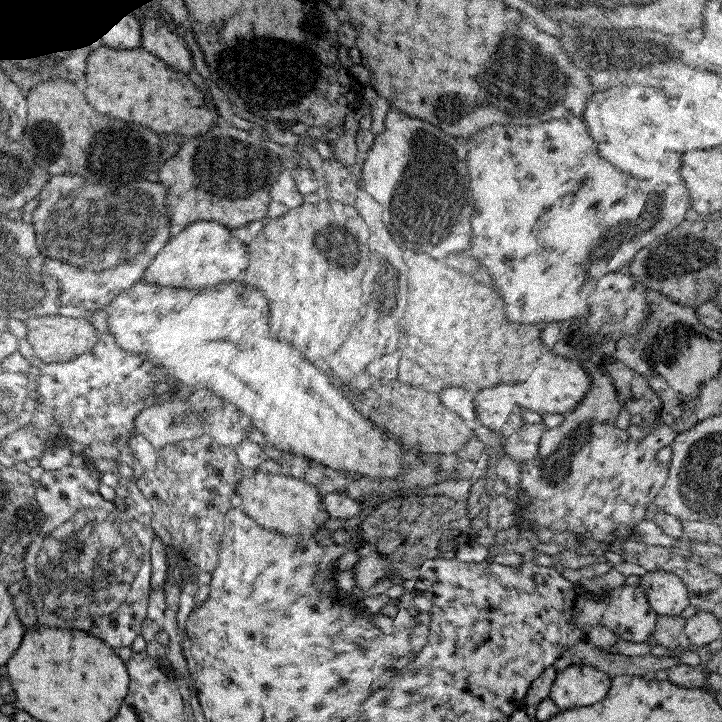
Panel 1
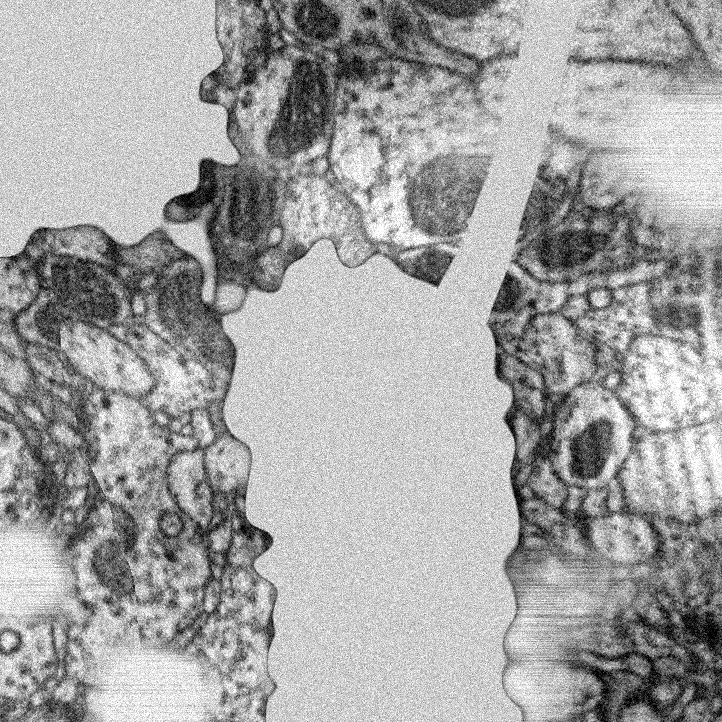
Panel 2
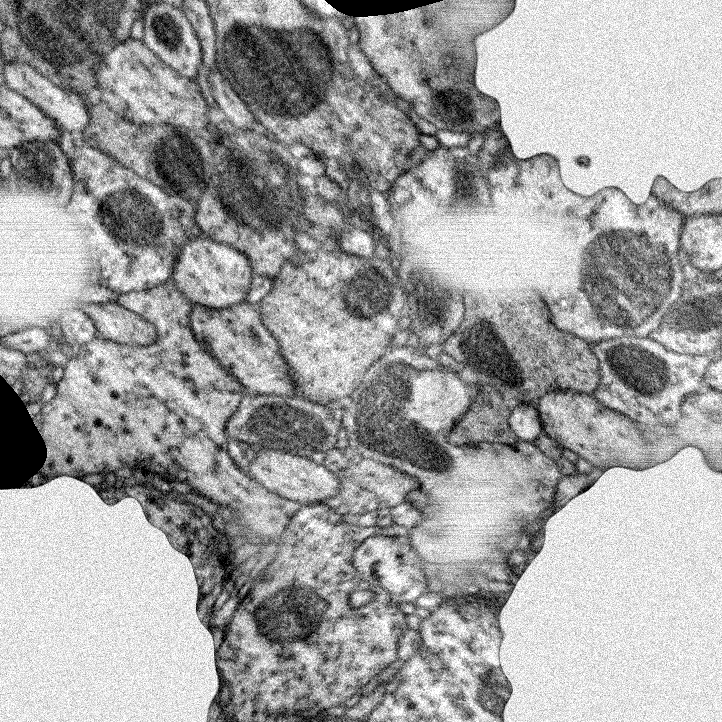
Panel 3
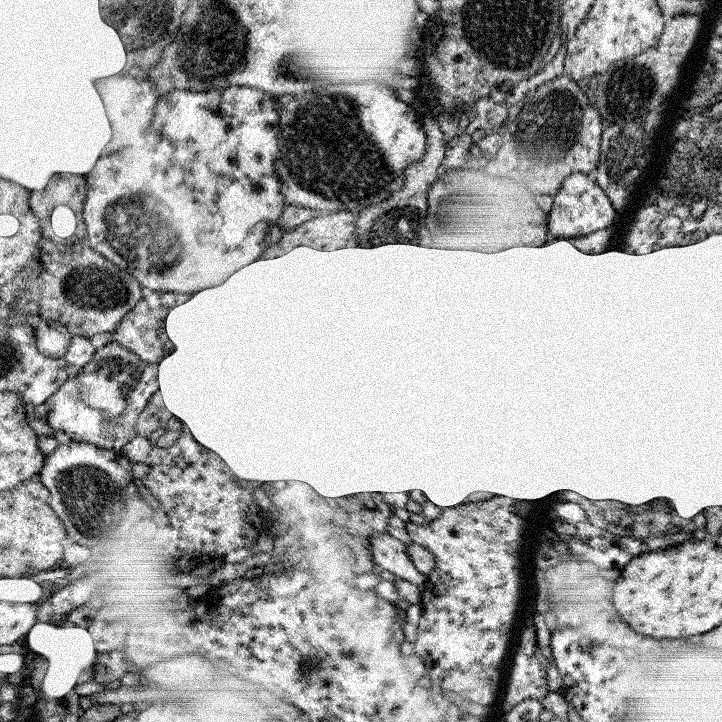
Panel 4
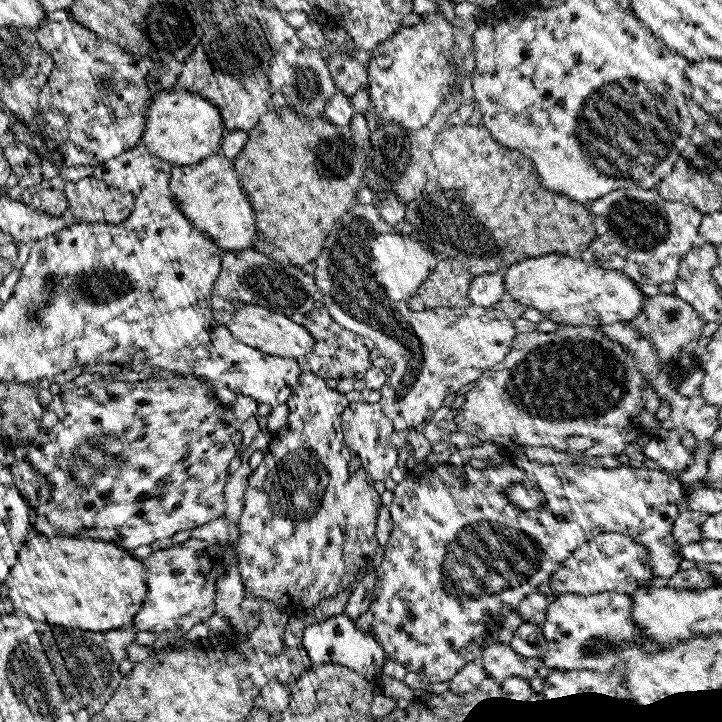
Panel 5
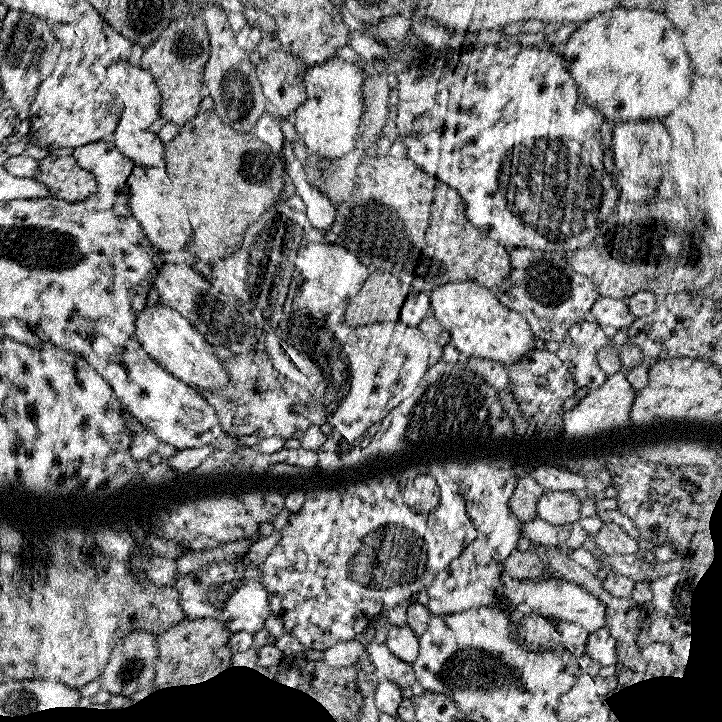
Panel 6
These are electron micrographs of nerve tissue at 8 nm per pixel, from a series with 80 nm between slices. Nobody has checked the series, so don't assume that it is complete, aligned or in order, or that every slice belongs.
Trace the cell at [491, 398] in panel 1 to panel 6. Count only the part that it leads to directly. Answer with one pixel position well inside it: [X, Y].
[477, 324]

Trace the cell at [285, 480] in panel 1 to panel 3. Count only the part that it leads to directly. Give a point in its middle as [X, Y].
[293, 477]

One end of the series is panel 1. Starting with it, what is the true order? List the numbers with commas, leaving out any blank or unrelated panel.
1, 4, 2, 3, 5, 6

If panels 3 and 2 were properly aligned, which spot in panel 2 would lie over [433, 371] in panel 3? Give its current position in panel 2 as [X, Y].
[241, 279]

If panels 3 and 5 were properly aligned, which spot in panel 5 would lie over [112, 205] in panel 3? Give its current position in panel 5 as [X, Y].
[89, 79]

